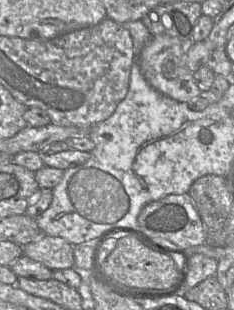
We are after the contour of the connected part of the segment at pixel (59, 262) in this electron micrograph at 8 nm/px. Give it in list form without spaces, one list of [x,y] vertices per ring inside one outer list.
[[[41,235],[22,247],[22,255],[52,271],[74,267],[74,246],[61,237]]]

